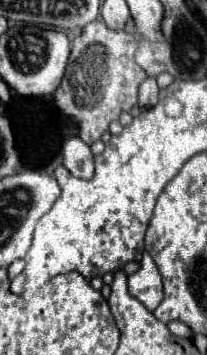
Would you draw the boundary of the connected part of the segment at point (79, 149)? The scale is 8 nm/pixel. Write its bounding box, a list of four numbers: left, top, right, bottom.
[61,137,95,179]

